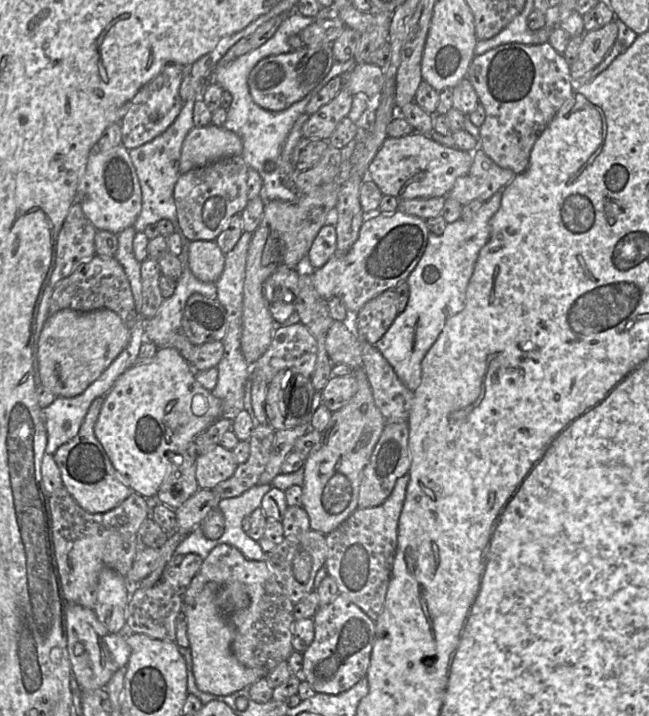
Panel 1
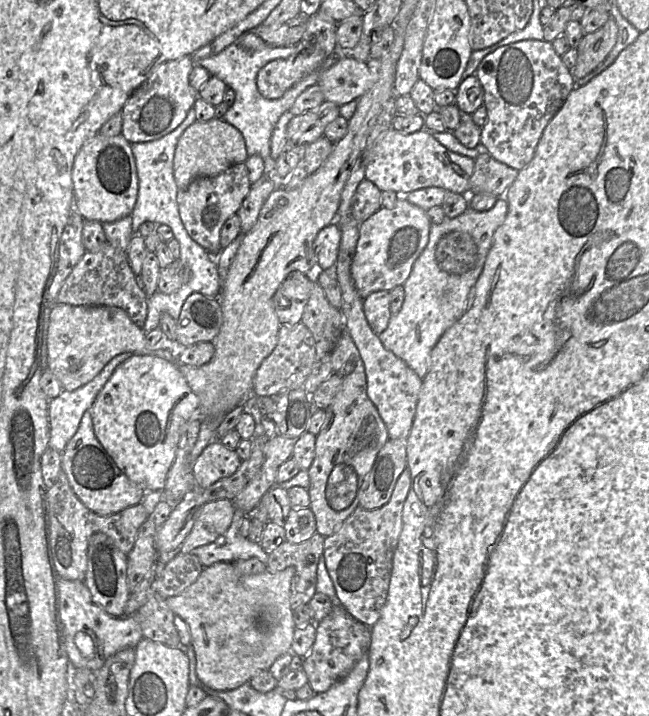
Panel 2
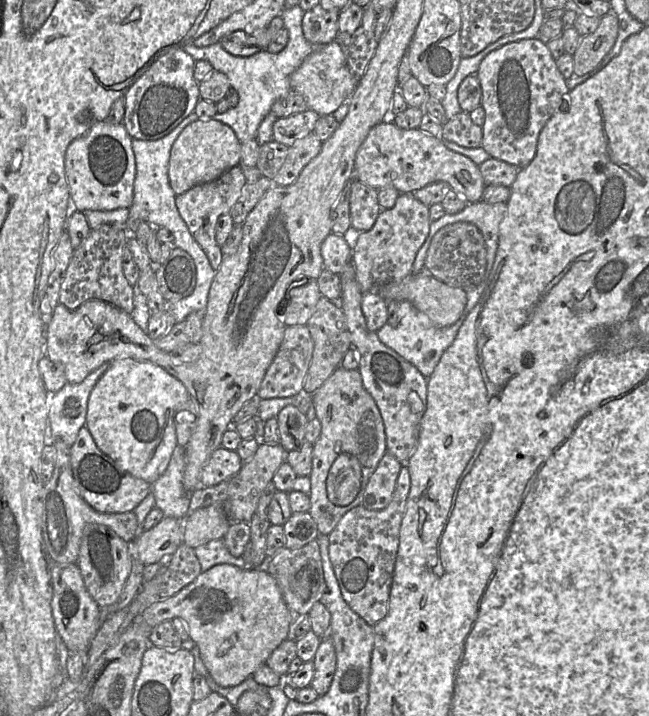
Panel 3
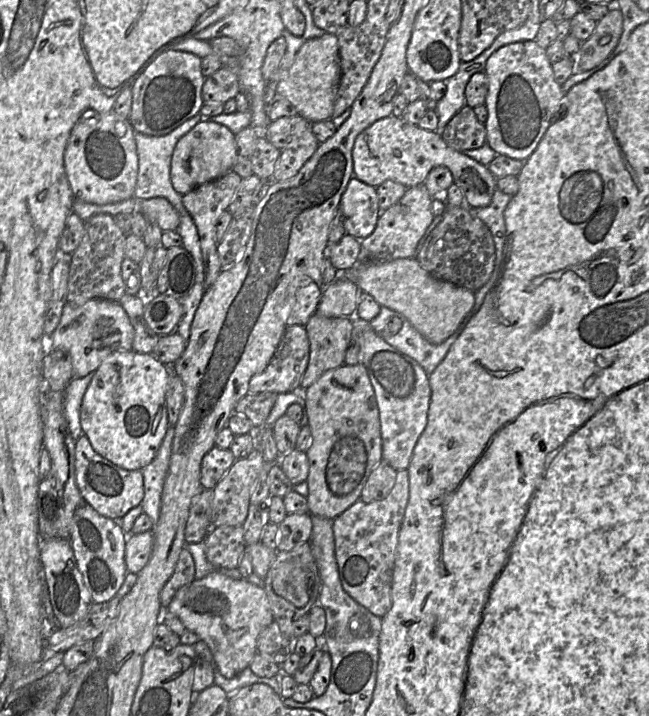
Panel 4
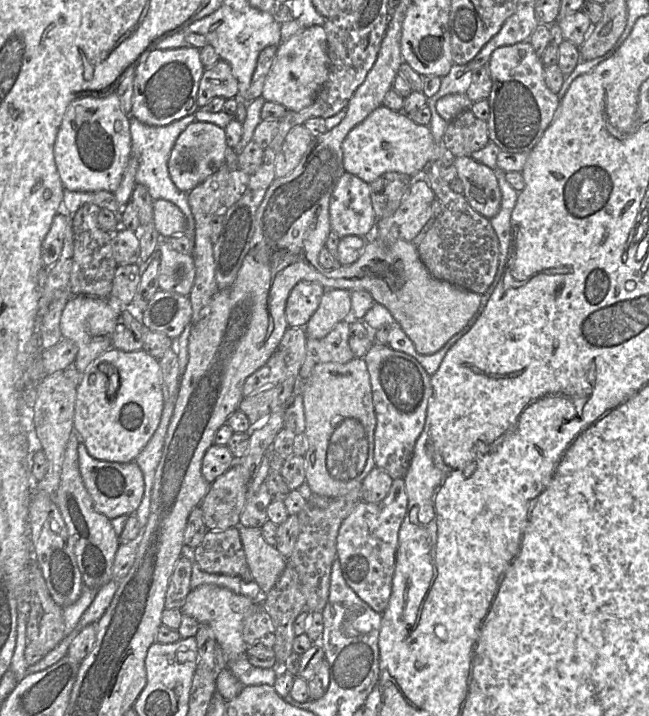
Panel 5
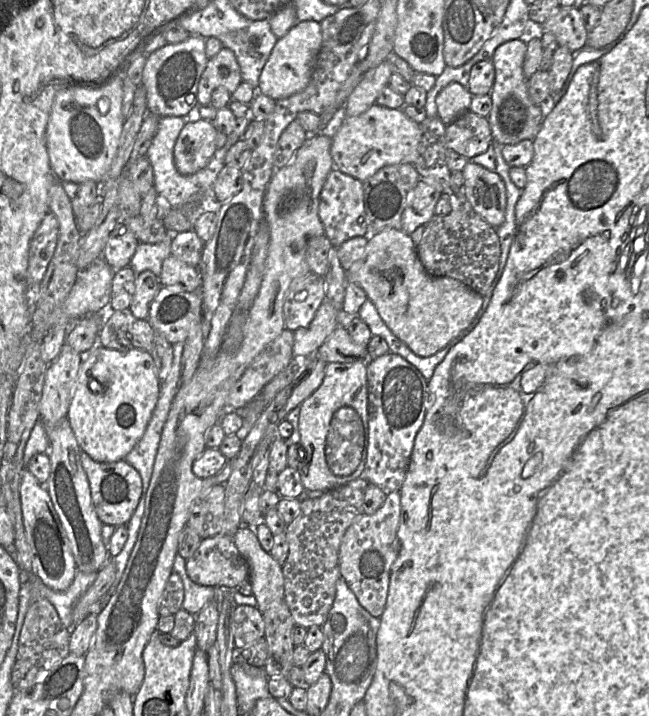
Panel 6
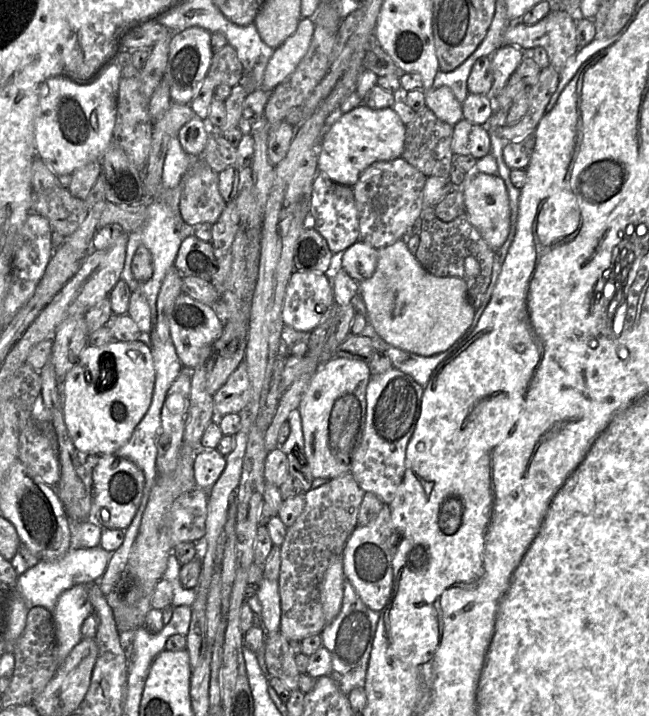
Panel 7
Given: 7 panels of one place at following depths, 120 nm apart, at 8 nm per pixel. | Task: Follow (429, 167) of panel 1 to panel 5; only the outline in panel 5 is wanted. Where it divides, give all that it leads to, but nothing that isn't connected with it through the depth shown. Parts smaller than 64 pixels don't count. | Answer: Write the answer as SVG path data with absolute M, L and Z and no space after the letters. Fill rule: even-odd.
M384 105L373 110L361 123L350 130L342 143L342 151L345 171L368 184L386 172L399 172L412 177L421 177L430 163L443 155L451 155L441 142L434 139L428 125L417 124L404 111L394 111ZM471 156L455 157L454 165L470 206L488 219L497 215L502 198L497 172Z

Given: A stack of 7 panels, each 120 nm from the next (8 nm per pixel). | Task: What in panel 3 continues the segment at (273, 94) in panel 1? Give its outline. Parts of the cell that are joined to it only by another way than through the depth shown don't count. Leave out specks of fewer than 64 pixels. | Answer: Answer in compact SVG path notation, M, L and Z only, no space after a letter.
M320 4L305 12L302 30L305 39L313 45L334 41L339 33L339 10L326 10Z

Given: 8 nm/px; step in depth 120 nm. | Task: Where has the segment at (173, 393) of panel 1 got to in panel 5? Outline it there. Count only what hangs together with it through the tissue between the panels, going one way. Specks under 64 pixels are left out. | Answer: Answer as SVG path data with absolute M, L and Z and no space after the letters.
M110 348L81 372L74 405L73 429L79 442L84 443L93 458L118 463L135 462L136 456L159 425L163 404L159 361L143 349L122 351Z

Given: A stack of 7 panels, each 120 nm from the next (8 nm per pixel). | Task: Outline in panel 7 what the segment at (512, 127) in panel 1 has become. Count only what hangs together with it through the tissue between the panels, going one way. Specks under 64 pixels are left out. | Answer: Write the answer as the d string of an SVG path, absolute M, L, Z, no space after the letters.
M514 45L499 47L490 57L493 70L493 84L491 87L490 101L495 99L515 72L522 59L530 54L531 50L524 50Z

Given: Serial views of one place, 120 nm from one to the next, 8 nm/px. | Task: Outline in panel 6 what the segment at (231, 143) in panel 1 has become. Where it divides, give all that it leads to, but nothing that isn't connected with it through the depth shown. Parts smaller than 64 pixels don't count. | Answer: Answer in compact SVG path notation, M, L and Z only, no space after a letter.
M189 118L174 145L174 163L182 175L195 174L214 156L217 130L211 121Z

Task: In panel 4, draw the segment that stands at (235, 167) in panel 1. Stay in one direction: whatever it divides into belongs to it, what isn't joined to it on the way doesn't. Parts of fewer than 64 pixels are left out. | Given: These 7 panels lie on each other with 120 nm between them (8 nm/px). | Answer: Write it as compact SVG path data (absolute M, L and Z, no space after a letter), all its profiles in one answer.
M231 169L221 177L201 184L182 195L182 203L197 227L204 264L204 281L206 290L215 282L219 273L223 270L217 250L218 242L216 240L216 225L221 214L224 211L227 211L231 204L241 181L242 178Z

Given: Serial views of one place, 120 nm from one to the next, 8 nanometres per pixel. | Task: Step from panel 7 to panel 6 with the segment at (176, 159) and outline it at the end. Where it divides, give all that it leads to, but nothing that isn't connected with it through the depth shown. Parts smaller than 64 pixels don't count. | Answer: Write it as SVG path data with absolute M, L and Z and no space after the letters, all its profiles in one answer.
M161 117L158 121L157 132L146 153L146 157L153 168L153 186L159 196L159 206L162 207L182 209L184 207L191 207L191 204L196 203L198 199L212 199L211 188L218 174L225 166L225 155L230 147L239 140L239 135L233 131L227 136L226 144L216 150L214 156L205 168L195 174L182 175L175 166L173 150L177 137L186 121L187 118L182 117Z

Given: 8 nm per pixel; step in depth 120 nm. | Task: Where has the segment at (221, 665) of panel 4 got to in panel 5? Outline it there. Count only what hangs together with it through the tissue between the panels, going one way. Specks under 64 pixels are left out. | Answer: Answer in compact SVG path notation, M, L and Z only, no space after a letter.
M203 584L191 589L181 612L196 619L199 624L209 625L214 632L217 644L222 648L227 659L235 659L246 656L248 645L243 639L243 620L253 602L254 600L249 597L227 588L214 584Z

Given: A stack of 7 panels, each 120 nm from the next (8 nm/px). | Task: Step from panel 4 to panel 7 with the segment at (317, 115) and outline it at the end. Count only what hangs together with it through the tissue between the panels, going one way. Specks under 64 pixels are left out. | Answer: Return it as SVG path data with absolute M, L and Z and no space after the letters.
M301 19L296 31L274 50L264 72L262 89L271 93L295 71L309 49L314 30L312 19Z

